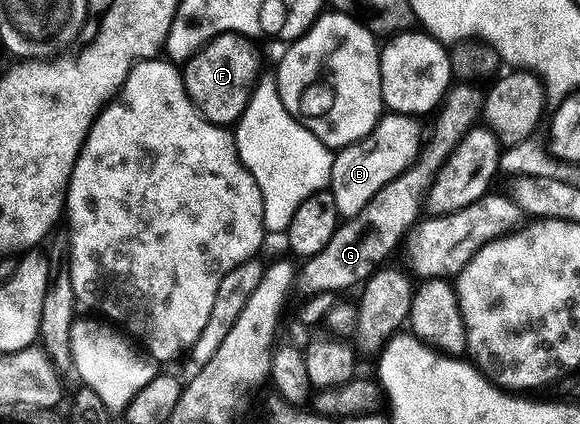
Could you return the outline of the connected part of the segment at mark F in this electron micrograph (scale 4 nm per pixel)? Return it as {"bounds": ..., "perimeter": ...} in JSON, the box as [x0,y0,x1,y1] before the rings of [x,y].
{"bounds":[182,32,261,125],"perimeter":[[[224,32],[196,51],[183,65],[182,75],[188,96],[196,109],[212,124],[235,125],[246,110],[252,89],[261,75],[260,60],[252,44],[255,43],[249,37]]]}

